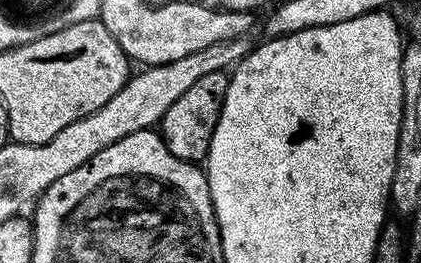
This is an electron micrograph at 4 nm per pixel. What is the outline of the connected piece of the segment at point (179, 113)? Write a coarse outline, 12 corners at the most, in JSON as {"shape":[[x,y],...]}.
{"shape":[[231,75],[199,77],[161,119],[167,149],[208,160]]}

